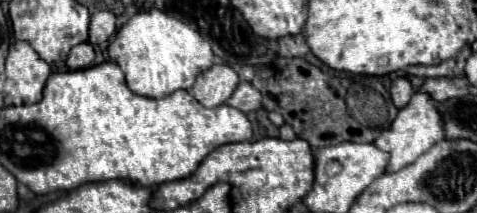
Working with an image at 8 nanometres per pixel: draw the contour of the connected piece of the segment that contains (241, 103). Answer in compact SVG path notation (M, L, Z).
M247 81L239 83L235 93L231 95L231 99L227 101L227 105L243 111L243 113L249 113L249 111L257 111L263 107L263 99L261 99L261 93Z

